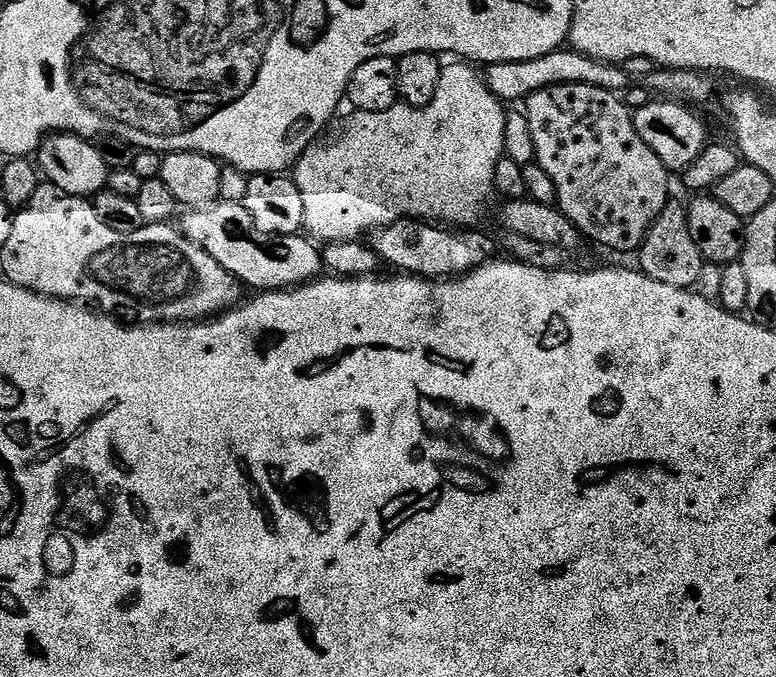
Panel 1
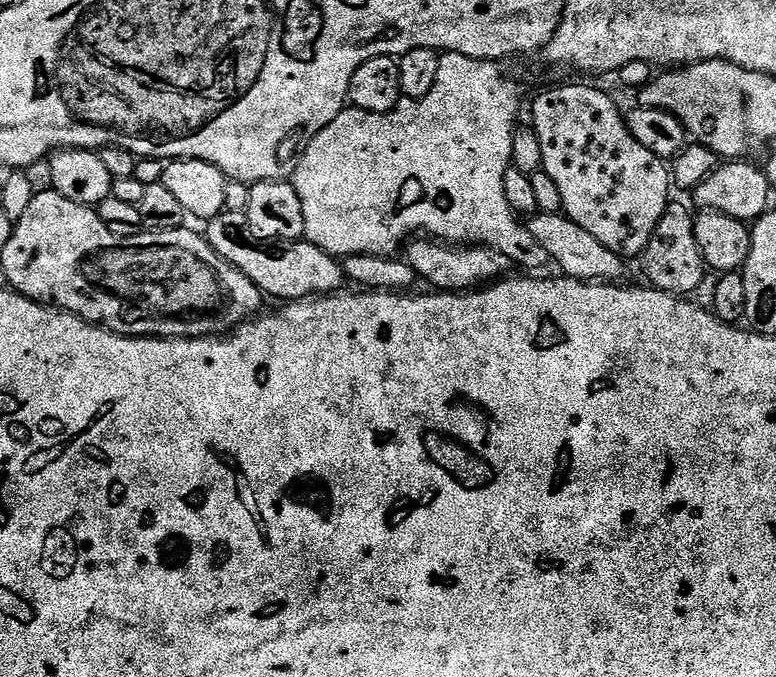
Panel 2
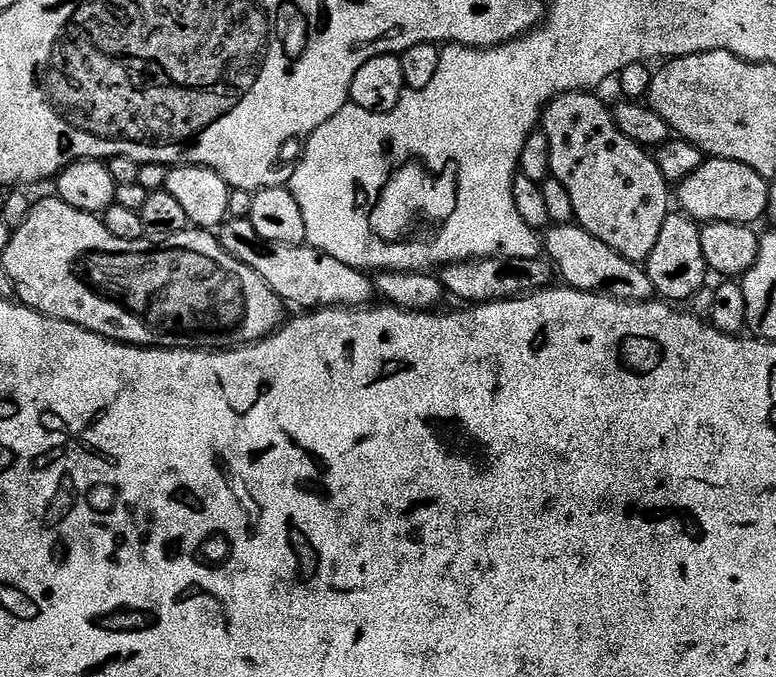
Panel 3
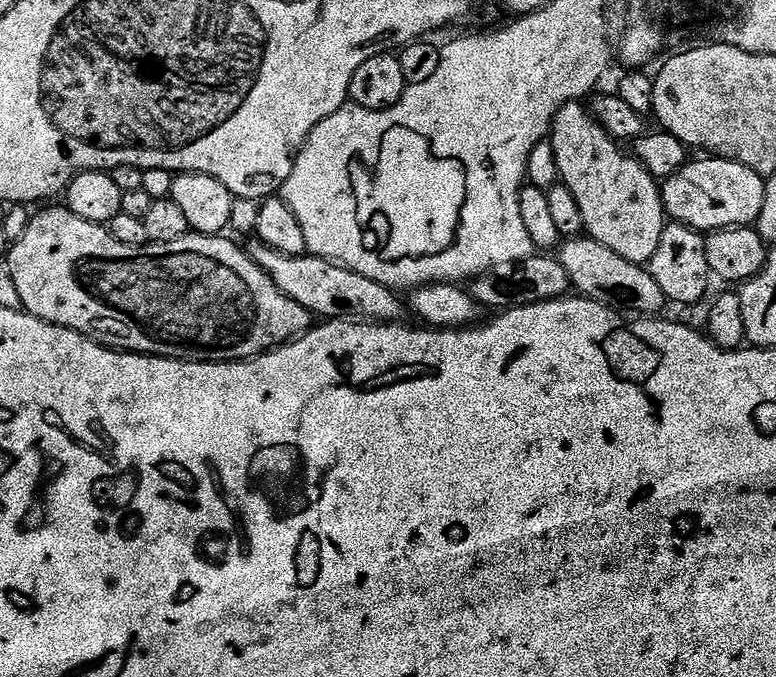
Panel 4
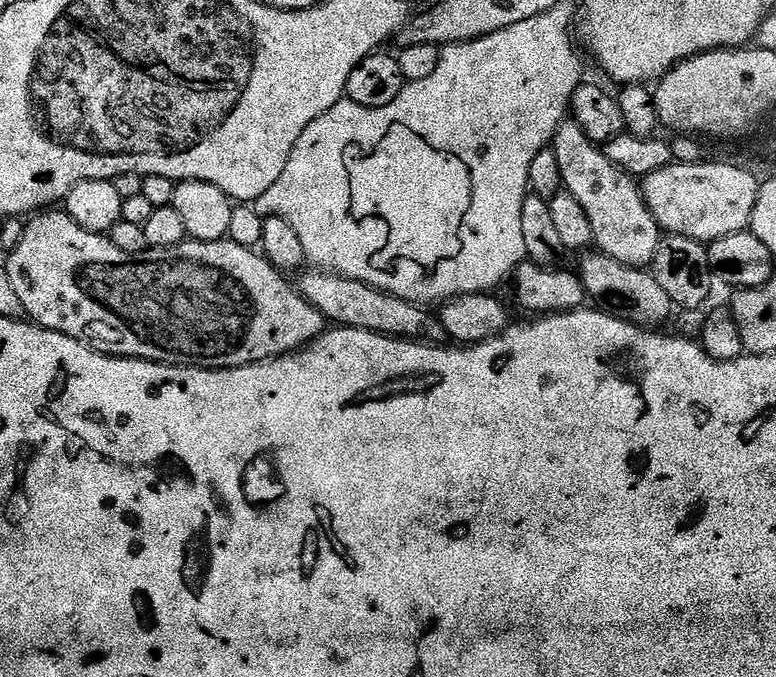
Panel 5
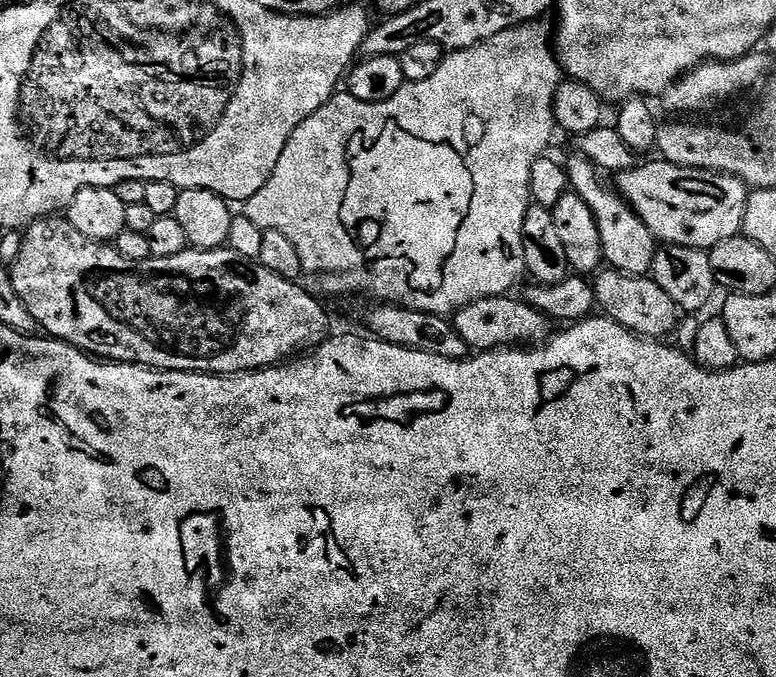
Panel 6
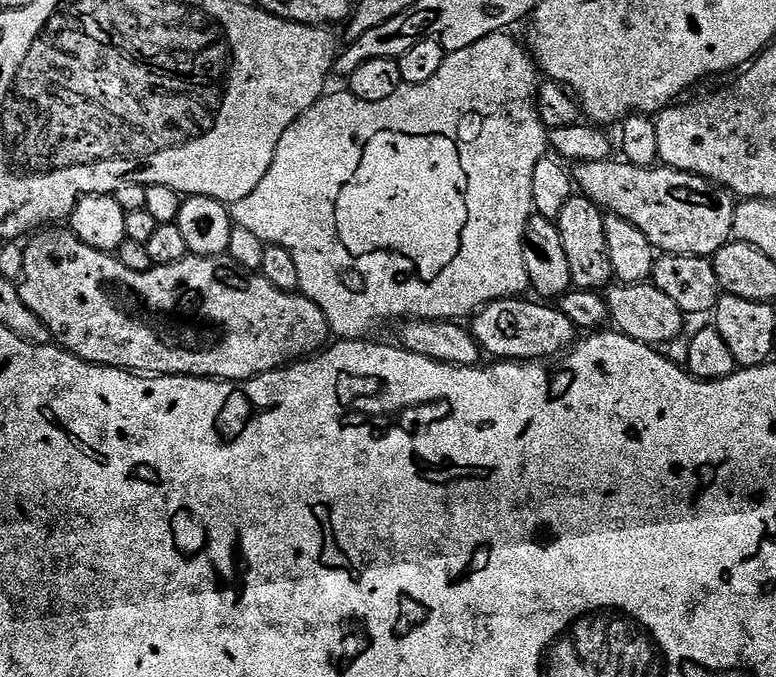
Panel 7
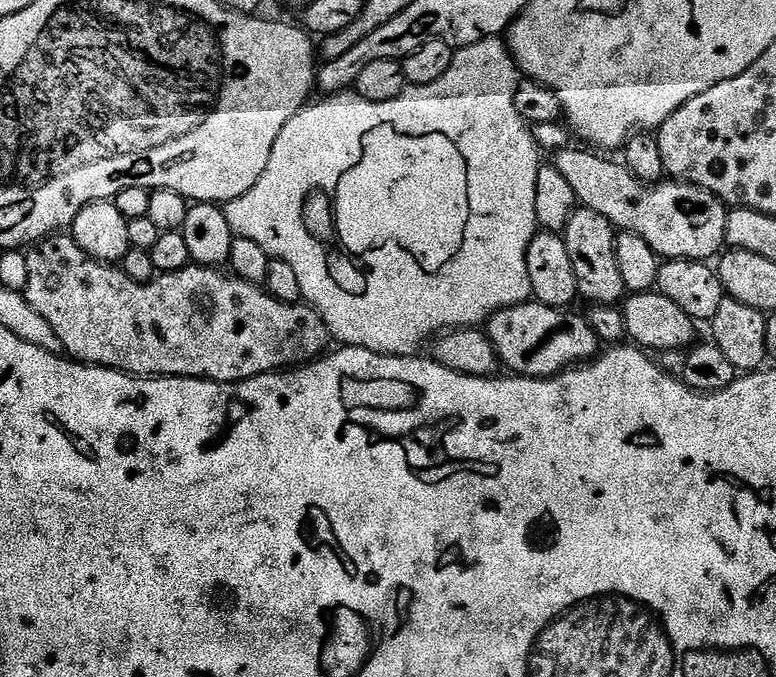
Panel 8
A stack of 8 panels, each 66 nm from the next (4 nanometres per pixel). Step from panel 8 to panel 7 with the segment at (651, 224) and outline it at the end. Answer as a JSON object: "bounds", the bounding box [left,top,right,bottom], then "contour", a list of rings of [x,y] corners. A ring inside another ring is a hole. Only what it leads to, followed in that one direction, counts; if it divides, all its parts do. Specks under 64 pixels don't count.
{"bounds":[571,158,737,258],"contour":[[[620,158],[582,161],[571,173],[579,195],[590,198],[605,213],[638,226],[657,253],[711,258],[733,239],[737,197],[712,180],[667,166],[634,166]]]}

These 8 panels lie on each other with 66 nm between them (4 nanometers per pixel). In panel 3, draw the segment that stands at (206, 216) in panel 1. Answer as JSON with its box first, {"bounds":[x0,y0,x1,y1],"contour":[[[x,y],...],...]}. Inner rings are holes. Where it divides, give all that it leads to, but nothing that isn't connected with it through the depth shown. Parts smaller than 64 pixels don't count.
{"bounds":[218,218,374,310],"contour":[[[229,218],[218,229],[220,245],[238,262],[250,266],[278,294],[285,305],[297,304],[300,310],[319,310],[322,308],[362,308],[374,300],[374,280],[361,269],[346,266],[338,258],[319,252],[311,246],[286,246],[270,244],[254,230],[247,218]]]}

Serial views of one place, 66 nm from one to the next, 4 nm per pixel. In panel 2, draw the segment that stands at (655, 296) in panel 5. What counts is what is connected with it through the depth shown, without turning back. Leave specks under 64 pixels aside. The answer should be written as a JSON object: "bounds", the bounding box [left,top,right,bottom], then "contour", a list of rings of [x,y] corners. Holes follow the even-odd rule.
{"bounds":[527,212,625,282],"contour":[[[546,212],[536,214],[527,221],[527,230],[544,247],[549,261],[561,268],[565,277],[585,282],[620,282],[624,276],[625,257],[614,254],[614,250],[606,250],[594,234],[586,234],[582,226],[578,226],[563,214]]]}

